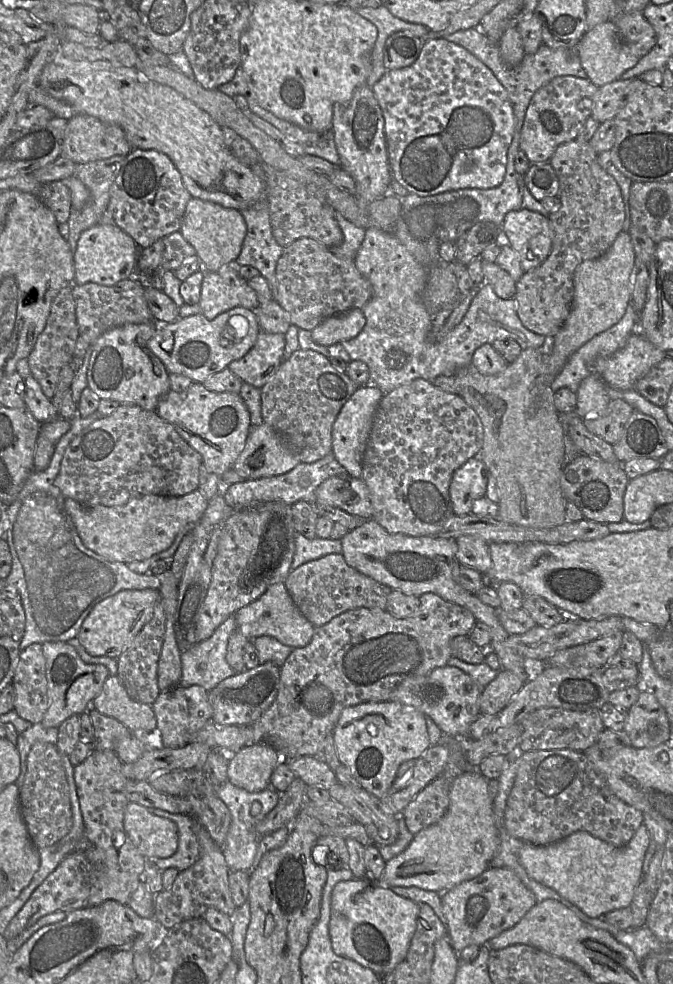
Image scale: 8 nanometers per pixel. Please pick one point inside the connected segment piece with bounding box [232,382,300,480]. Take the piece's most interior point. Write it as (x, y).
(265, 454)

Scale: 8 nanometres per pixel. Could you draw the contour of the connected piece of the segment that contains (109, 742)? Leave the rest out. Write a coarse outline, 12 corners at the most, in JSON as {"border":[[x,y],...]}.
{"border":[[93,707],[87,711],[94,727],[94,748],[113,750],[132,732]]}

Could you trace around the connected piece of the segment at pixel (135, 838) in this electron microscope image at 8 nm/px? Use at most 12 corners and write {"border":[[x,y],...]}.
{"border":[[127,804],[124,828],[146,859],[177,850],[175,824]]}

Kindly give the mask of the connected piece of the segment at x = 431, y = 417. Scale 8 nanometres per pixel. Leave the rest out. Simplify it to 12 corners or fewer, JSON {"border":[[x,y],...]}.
{"border":[[425,379],[383,395],[360,479],[389,533],[437,536],[484,431]]}

